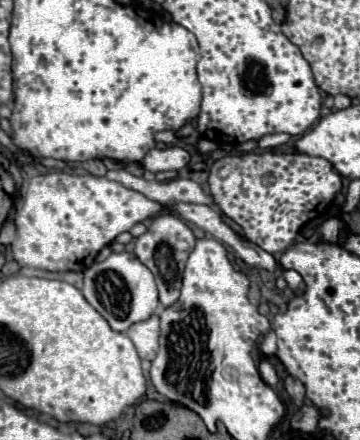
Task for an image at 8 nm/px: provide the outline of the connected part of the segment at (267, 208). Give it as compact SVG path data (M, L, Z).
M271 151L262 152L261 154L249 153L230 153L212 164L210 176L208 176L208 186L212 192L214 202L218 204L220 212L236 222L244 236L260 246L262 250L276 254L284 252L300 232L302 224L310 220L310 214L318 208L318 204L326 200L334 200L336 194L342 192L342 176L334 170L334 166L324 160L324 158L312 158L306 154L284 153L278 154Z

